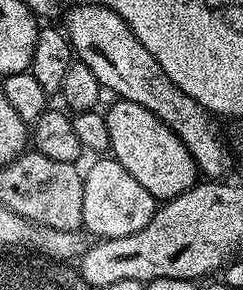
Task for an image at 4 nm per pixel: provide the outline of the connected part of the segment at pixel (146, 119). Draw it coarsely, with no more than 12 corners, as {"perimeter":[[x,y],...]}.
{"perimeter":[[149,108],[105,110],[110,157],[157,200],[200,172]]}

